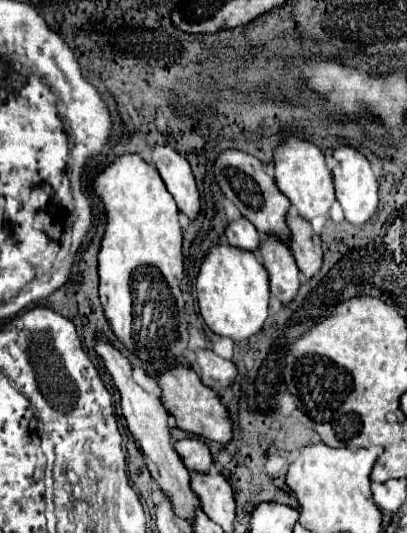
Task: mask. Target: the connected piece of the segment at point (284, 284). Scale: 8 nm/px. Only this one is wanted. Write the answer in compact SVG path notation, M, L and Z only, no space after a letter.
M263 237L259 255L263 259L263 267L269 273L273 297L287 305L291 299L295 299L299 289L299 269L295 265L293 253L287 245L281 245L281 241L273 241L273 237Z

